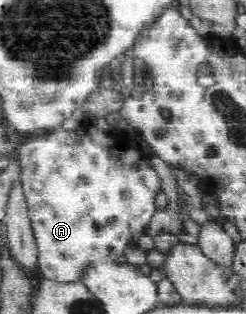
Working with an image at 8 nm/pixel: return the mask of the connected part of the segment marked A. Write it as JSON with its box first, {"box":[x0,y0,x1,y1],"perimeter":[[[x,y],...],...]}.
{"box":[18,126,162,283],"perimeter":[[[57,126],[47,132],[34,134],[30,140],[27,140],[26,143],[18,147],[18,151],[22,164],[20,182],[27,199],[29,217],[34,234],[36,268],[40,269],[42,280],[55,281],[56,283],[81,281],[85,277],[86,270],[90,269],[92,265],[98,262],[116,262],[119,257],[124,255],[124,251],[130,247],[132,239],[147,234],[147,227],[158,211],[156,210],[156,195],[162,191],[162,181],[156,169],[150,165],[150,161],[146,161],[138,153],[138,149],[120,149],[118,143],[114,141],[114,137],[110,133],[80,133],[80,126],[75,130],[67,132],[60,126]]]}

